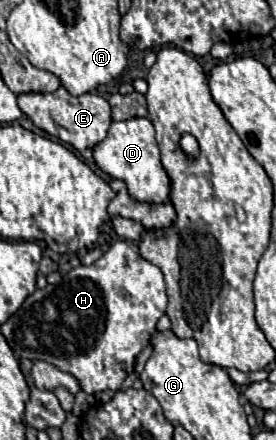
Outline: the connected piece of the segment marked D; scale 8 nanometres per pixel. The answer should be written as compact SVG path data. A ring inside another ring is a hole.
M148 118L112 122L106 140L94 148L94 160L102 172L126 182L130 196L138 202L170 204L170 178L160 160L160 148L154 138L154 126Z

